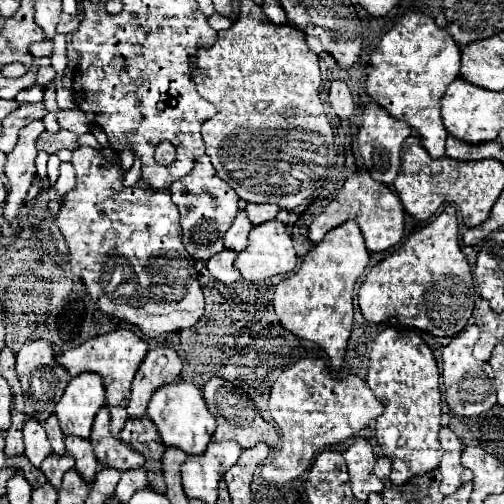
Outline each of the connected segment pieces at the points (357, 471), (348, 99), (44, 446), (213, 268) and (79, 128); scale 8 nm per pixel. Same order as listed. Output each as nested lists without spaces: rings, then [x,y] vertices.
[[[356,438],[356,442],[344,452],[344,460],[350,474],[350,486],[360,502],[366,502],[370,494],[380,494],[384,484],[374,474],[376,456],[368,440]]]
[[[332,82],[330,84],[330,92],[328,92],[328,102],[332,104],[332,108],[336,110],[336,114],[340,118],[350,118],[356,110],[356,104],[354,104],[354,98],[346,86],[346,82]]]
[[[28,418],[24,424],[24,444],[26,444],[24,456],[32,462],[34,468],[38,468],[42,464],[42,460],[52,454],[52,448],[50,448],[46,434],[44,434],[42,424],[38,424],[32,418]]]
[[[222,250],[220,254],[214,254],[206,262],[206,268],[208,268],[210,276],[216,282],[222,282],[222,284],[234,284],[236,280],[240,280],[240,272],[234,268],[236,256],[238,254],[232,254],[232,250]]]
[[[79,109],[75,110],[60,110],[57,115],[57,121],[60,128],[66,128],[72,132],[81,135],[88,132],[90,124],[86,122],[85,114]]]

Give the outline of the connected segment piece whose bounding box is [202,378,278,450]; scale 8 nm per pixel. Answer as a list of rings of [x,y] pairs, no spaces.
[[[212,378],[202,388],[202,394],[208,404],[208,410],[216,418],[216,432],[212,440],[234,440],[242,450],[252,448],[258,442],[264,442],[270,448],[276,446],[278,430],[260,416],[258,408],[246,408],[246,406],[252,406],[252,402],[248,402],[248,396],[238,386],[234,386],[232,382],[224,382],[224,378]]]

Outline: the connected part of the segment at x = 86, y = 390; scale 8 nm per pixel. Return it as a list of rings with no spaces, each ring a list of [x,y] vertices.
[[[80,374],[72,378],[56,404],[56,416],[64,436],[88,438],[94,416],[104,404],[104,386],[98,374]]]

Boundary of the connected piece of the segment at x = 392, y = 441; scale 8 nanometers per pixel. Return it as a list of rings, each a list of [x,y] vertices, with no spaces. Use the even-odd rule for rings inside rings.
[[[388,326],[376,336],[370,350],[366,384],[384,404],[384,414],[376,420],[374,430],[378,446],[384,450],[384,456],[392,460],[390,480],[394,486],[402,486],[414,476],[424,476],[440,464],[438,430],[442,400],[438,378],[434,354],[414,330]]]

